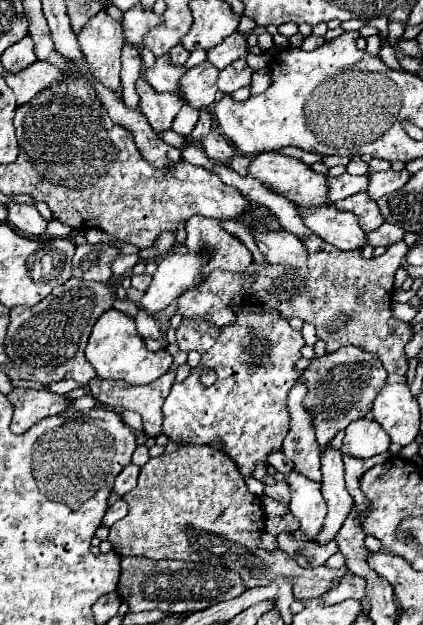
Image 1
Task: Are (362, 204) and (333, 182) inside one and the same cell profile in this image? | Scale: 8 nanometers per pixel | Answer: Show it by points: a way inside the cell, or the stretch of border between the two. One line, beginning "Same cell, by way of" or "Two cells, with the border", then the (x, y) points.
Two cells, with the border (335, 205), (337, 202), (341, 202), (342, 199), (347, 199), (350, 198), (352, 195), (361, 194), (361, 192), (367, 191)

